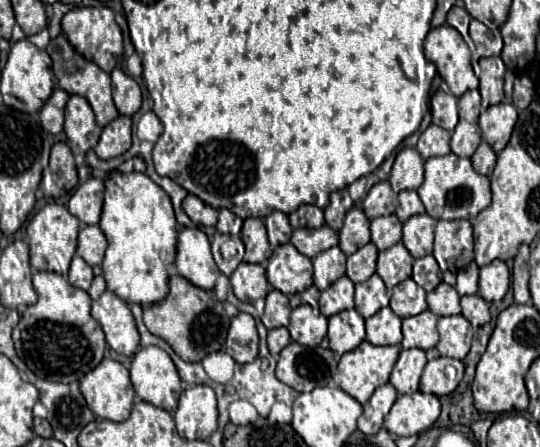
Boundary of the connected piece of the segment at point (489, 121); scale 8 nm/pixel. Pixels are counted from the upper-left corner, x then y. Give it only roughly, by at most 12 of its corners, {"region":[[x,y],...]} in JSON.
{"region":[[499,103],[481,113],[483,139],[501,153],[509,143],[517,109]]}

